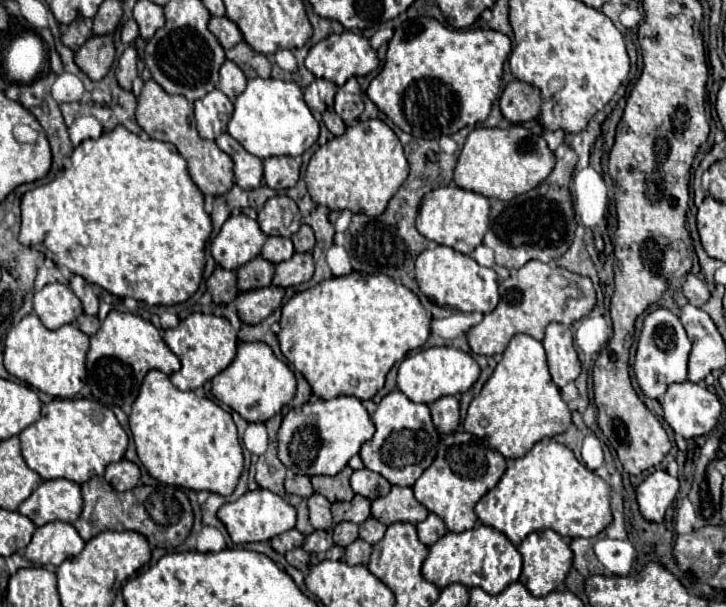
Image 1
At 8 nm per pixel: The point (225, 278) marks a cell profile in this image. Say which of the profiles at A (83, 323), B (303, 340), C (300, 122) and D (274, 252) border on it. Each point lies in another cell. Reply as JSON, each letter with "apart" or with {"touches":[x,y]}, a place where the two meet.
{"A":"apart","B":"apart","C":"apart","D":"apart"}

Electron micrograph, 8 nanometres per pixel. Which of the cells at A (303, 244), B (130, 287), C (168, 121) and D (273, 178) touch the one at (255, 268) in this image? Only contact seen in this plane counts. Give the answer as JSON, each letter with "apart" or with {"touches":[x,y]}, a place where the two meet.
{"A":"apart","B":"apart","C":"apart","D":"apart"}

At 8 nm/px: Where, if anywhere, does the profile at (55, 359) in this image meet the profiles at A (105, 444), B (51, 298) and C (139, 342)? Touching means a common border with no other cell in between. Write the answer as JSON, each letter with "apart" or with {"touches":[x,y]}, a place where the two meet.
{"A":{"touches":[65,397]},"B":{"touches":[46,326]},"C":{"touches":[85,360]}}

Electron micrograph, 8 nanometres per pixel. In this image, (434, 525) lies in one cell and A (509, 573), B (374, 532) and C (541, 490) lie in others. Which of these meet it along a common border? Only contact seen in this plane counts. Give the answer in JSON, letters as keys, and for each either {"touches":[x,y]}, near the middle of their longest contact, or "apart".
{"A":{"touches":[437,539]},"B":"apart","C":"apart"}

